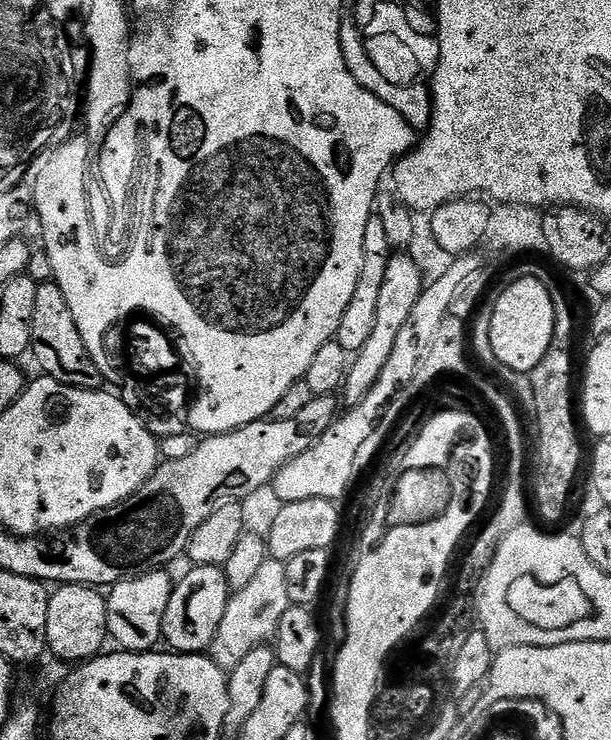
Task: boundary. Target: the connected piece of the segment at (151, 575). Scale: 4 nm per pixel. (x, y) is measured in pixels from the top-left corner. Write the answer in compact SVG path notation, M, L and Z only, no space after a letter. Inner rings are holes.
M164 570L144 572L140 576L132 576L129 580L119 580L117 584L111 585L106 596L108 601L108 634L113 641L116 639L120 643L117 645L123 651L151 652L161 643L164 635L166 606L170 606L170 594L174 587L173 577L168 577L166 573L167 571Z

